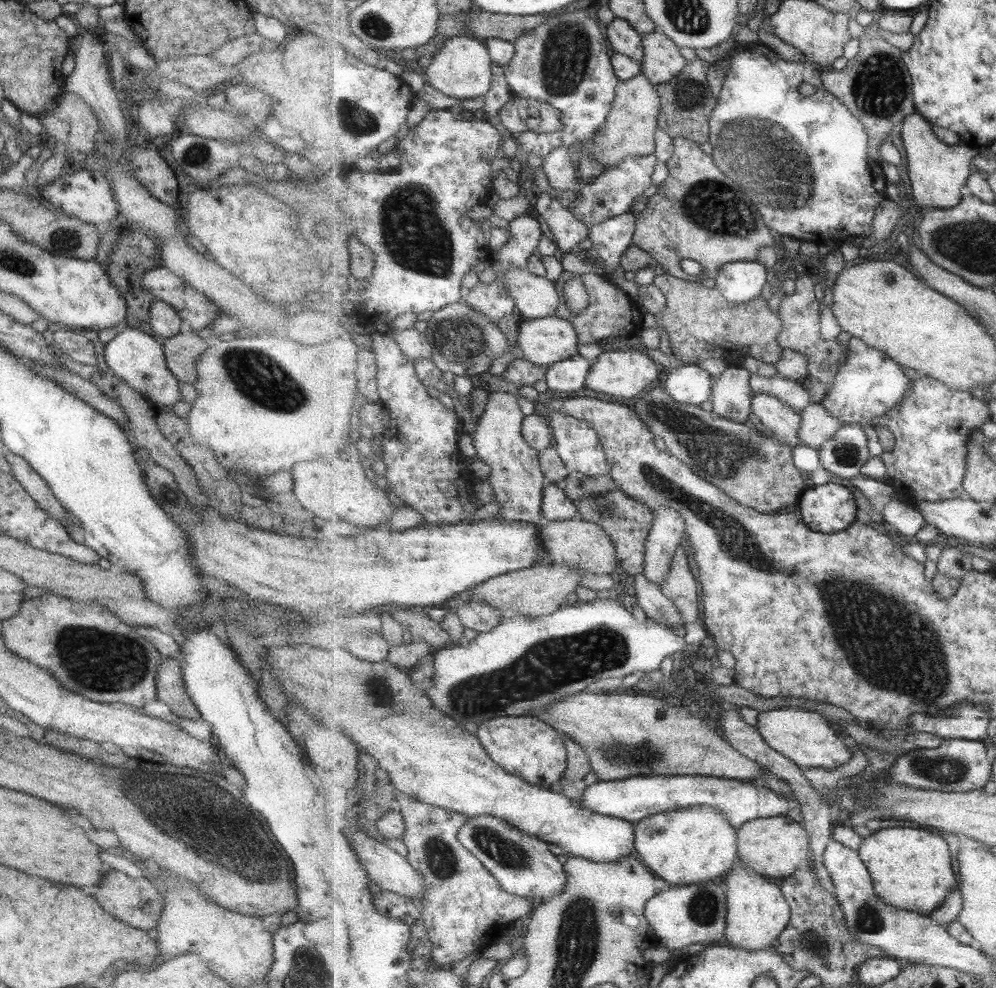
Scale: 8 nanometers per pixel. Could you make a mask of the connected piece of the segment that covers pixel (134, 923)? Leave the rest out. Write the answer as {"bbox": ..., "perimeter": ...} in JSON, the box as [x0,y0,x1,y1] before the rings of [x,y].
{"bbox":[92,869,164,930],"perimeter":[[[113,869],[104,872],[102,879],[96,884],[92,896],[107,914],[133,928],[141,928],[141,930],[154,928],[164,903],[159,887],[153,881],[151,882],[144,877],[131,879],[124,873]]]}

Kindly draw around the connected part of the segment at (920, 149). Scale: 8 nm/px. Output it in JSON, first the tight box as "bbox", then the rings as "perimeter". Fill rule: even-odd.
{"bbox":[900,114,980,210],"perimeter":[[[910,114],[900,124],[900,136],[908,158],[908,172],[913,196],[919,210],[950,209],[962,200],[961,188],[968,186],[968,178],[976,171],[973,159],[980,149],[967,145],[948,145],[936,136],[934,125],[924,115]]]}

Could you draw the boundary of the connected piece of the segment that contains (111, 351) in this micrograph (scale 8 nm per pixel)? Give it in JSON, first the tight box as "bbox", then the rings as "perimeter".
{"bbox":[104,326,180,405],"perimeter":[[[125,326],[104,344],[104,361],[108,370],[117,375],[131,389],[154,405],[173,405],[180,400],[178,380],[169,372],[164,359],[161,339],[154,338],[147,329]]]}

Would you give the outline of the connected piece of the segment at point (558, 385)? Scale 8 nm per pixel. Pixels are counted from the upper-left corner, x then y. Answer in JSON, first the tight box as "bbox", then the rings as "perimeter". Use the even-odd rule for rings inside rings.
{"bbox":[545,355,593,392],"perimeter":[[[575,355],[547,367],[545,380],[550,390],[575,392],[586,386],[593,362]]]}

